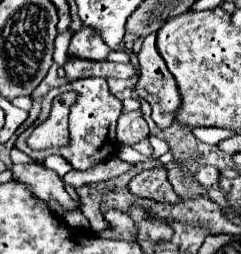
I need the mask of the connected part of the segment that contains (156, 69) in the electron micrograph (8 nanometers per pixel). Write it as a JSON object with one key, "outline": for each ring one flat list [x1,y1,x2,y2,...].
{"outline":[[156,33,148,35,138,53,140,79,136,83,136,93,140,99,146,99,152,107,152,119,160,129,166,129,174,123,176,113,182,105,178,85,174,75,168,71,164,59,156,47]]}

